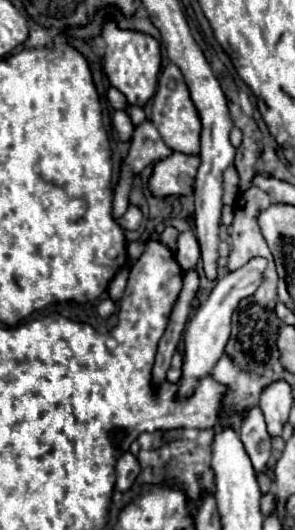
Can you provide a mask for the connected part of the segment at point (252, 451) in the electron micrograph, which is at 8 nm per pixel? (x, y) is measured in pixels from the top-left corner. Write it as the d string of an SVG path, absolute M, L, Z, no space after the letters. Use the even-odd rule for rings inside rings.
M251 407L245 413L239 437L241 437L241 443L245 447L247 457L251 459L255 475L259 475L265 469L269 455L271 455L271 437L267 433L263 413L259 407Z

